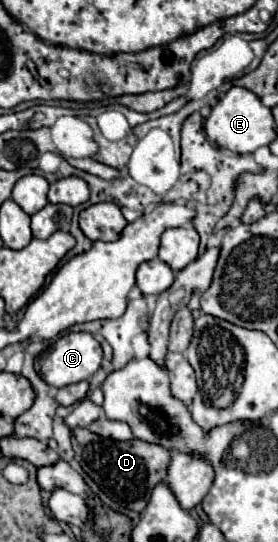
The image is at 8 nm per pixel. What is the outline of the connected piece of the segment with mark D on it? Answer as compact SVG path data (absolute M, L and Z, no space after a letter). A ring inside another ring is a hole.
M88 428L72 430L72 446L76 452L76 460L94 478L94 482L120 506L142 512L150 500L150 494L158 482L164 480L164 472L168 470L170 452L168 448L160 448L160 444L148 444L144 440L116 442L110 438L96 436Z

